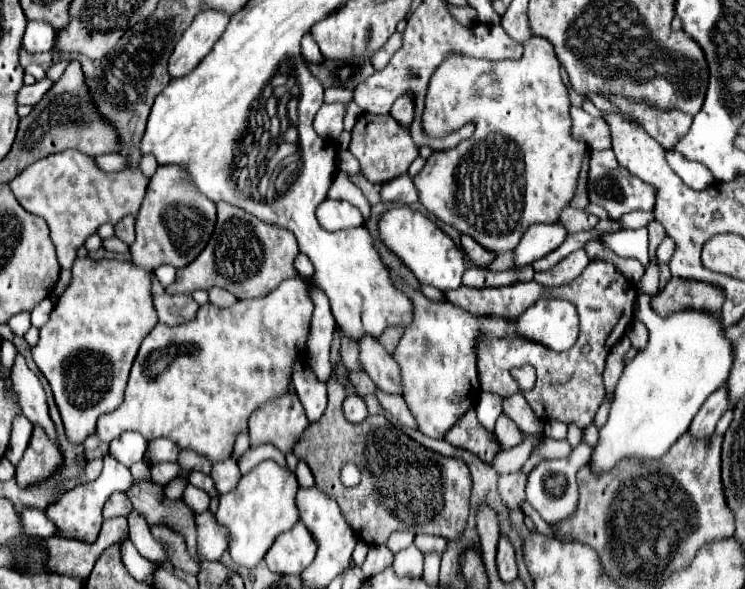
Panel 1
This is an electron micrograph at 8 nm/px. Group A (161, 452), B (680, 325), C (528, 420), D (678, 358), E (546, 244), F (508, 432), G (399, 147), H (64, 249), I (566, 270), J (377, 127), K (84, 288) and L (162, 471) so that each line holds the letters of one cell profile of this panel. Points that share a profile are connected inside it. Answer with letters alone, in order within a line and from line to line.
A
B D
C
E
F
G J
H
I
K
L

